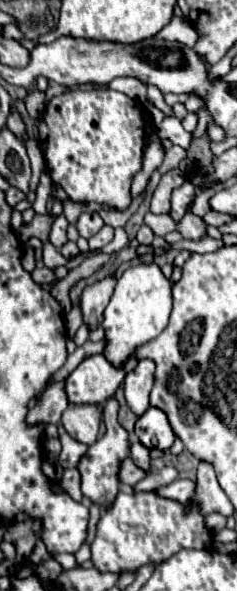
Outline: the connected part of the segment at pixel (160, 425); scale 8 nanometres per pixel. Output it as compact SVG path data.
M149 407L143 417L137 419L135 423L135 435L139 437L139 441L153 449L161 449L161 451L167 451L173 441L175 441L175 433L169 425L169 419L163 411L159 411L157 407Z

